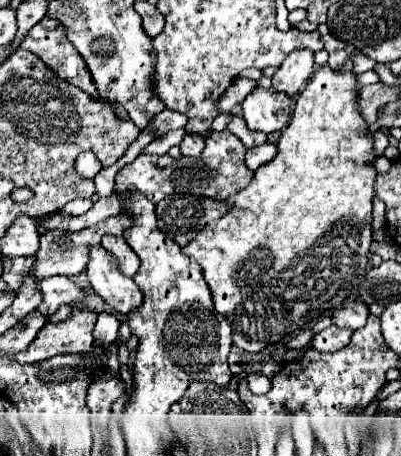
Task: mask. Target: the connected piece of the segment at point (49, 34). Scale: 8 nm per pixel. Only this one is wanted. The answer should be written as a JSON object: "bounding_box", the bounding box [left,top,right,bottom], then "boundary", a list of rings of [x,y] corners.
{"bounding_box":[21,16,113,108],"boundary":[[[45,16],[45,18],[41,20],[41,24],[35,24],[35,26],[25,34],[25,38],[21,40],[21,48],[31,50],[33,54],[37,54],[53,72],[57,72],[57,76],[61,76],[61,78],[67,80],[69,84],[81,88],[81,90],[87,92],[93,100],[97,100],[97,102],[101,102],[101,104],[113,108],[113,104],[109,104],[107,100],[101,100],[101,94],[97,92],[97,88],[95,88],[95,84],[93,84],[93,76],[89,76],[89,70],[87,70],[85,60],[81,58],[81,54],[73,48],[73,44],[71,44],[69,38],[65,36],[65,28],[63,28],[63,24],[61,24],[59,20],[53,20],[53,18],[47,18],[47,16]]]}

